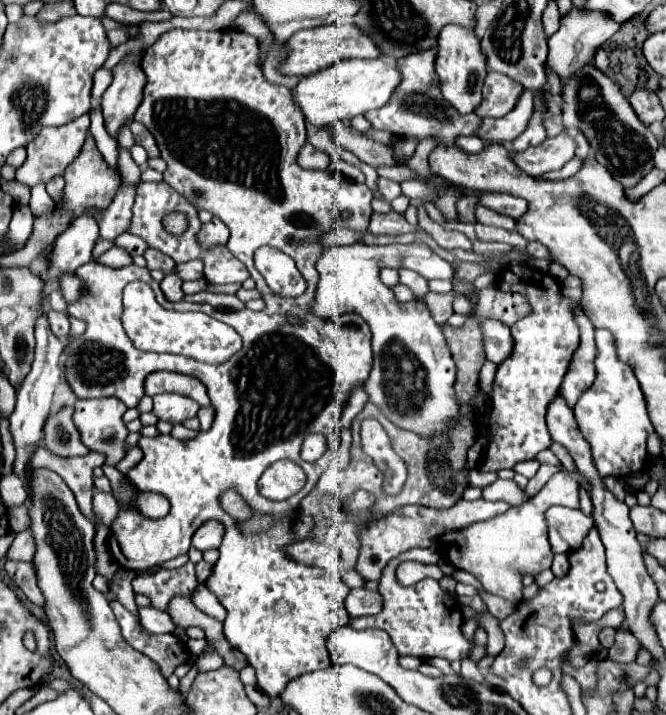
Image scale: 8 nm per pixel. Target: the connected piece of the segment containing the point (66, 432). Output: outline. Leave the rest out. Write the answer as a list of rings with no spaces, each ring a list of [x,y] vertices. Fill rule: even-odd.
[[[64,406],[60,412],[52,412],[44,424],[44,444],[48,450],[60,456],[84,456],[88,450],[80,442],[80,434],[72,424],[72,408]]]

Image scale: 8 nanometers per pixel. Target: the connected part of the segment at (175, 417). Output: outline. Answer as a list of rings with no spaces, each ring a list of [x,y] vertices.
[[[158,394],[154,398],[154,410],[152,412],[160,420],[168,420],[168,422],[180,424],[186,418],[196,416],[198,408],[200,406],[188,396],[182,396],[182,394]]]

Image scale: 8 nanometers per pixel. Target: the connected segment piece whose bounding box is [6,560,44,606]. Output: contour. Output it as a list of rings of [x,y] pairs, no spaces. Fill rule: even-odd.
[[[8,560],[6,562],[6,574],[16,582],[16,586],[28,596],[30,602],[34,602],[36,606],[42,606],[42,596],[40,596],[40,588],[36,584],[36,572],[32,568],[30,562],[18,562],[18,560]]]

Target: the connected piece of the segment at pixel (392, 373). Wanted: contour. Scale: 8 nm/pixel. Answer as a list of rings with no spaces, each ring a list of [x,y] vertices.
[[[350,244],[350,246],[328,246],[322,258],[316,262],[316,270],[320,274],[316,300],[312,304],[314,314],[322,318],[338,318],[344,312],[356,312],[360,314],[366,324],[372,330],[372,350],[374,350],[374,368],[370,372],[370,378],[364,384],[364,390],[368,394],[368,402],[376,404],[380,412],[398,428],[410,430],[418,434],[420,438],[434,438],[438,434],[444,434],[454,428],[454,424],[462,418],[460,412],[460,400],[454,390],[456,382],[456,364],[452,358],[452,352],[448,348],[446,336],[436,324],[427,307],[413,300],[407,303],[399,303],[394,293],[382,282],[378,282],[378,270],[382,266],[390,268],[410,268],[414,272],[420,272],[424,278],[432,280],[450,280],[452,278],[452,264],[444,258],[436,256],[426,244],[388,244],[388,246],[368,246],[368,244]]]

